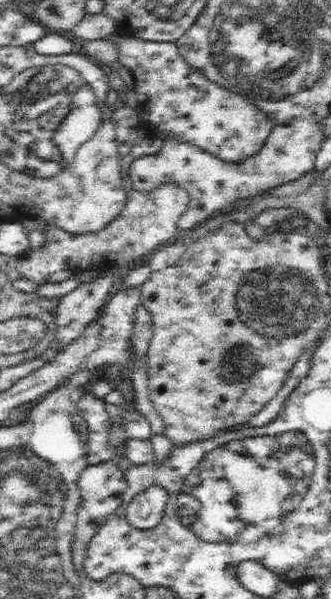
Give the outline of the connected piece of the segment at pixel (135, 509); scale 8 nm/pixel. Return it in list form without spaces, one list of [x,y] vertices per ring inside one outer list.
[[[153,485],[149,490],[137,495],[129,505],[129,520],[142,529],[155,528],[164,519],[169,501],[169,490],[163,485]]]

